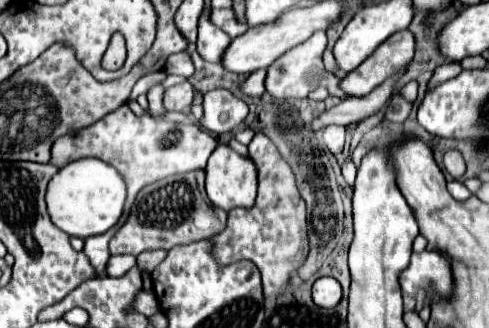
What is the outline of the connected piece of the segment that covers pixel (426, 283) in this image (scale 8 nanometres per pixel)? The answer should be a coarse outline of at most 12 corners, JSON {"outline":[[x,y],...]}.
{"outline":[[429,250],[413,254],[399,276],[403,292],[419,288],[447,298],[449,260]]}

